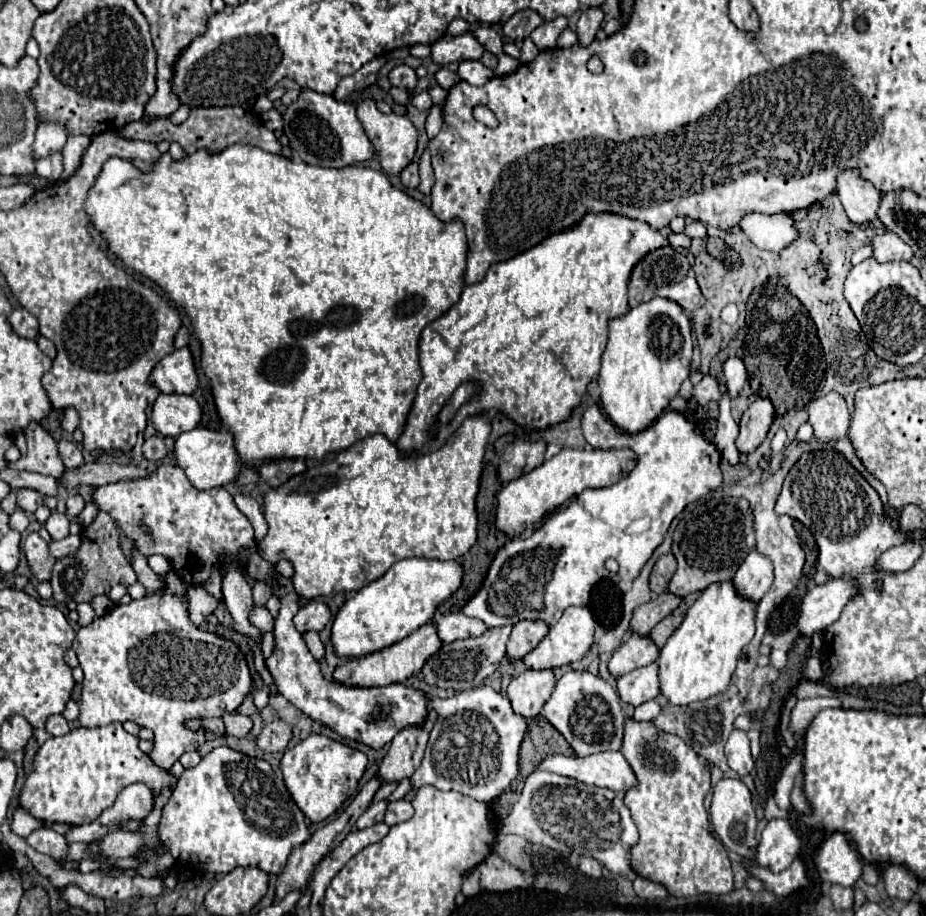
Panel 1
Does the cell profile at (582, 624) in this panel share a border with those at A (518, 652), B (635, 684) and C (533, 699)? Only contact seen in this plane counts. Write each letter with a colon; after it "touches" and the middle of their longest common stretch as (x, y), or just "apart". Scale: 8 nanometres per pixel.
A: touches (537, 645)
B: apart
C: touches (538, 669)

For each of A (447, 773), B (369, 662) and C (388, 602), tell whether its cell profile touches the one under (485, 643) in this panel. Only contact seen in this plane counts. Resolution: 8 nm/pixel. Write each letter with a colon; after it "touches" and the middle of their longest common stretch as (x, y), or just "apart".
A: touches (470, 688)
B: touches (428, 658)
C: apart

